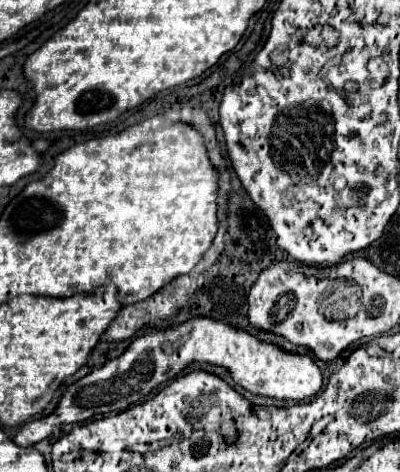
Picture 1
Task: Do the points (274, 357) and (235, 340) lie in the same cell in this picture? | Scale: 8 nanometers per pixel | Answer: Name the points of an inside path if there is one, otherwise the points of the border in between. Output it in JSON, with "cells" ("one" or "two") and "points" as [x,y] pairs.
{"cells":"one","points":[[271,353],[254,356],[247,352]]}

